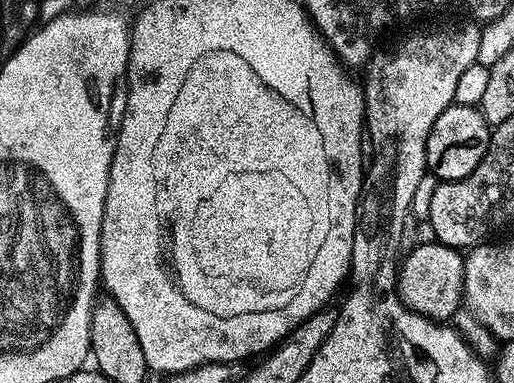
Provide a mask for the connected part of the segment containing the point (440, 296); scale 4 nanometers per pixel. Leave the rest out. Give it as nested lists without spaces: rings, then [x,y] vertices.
[[[439,243],[417,245],[399,262],[396,288],[406,308],[431,321],[451,322],[456,309],[461,308],[464,296],[464,257],[461,250]]]

